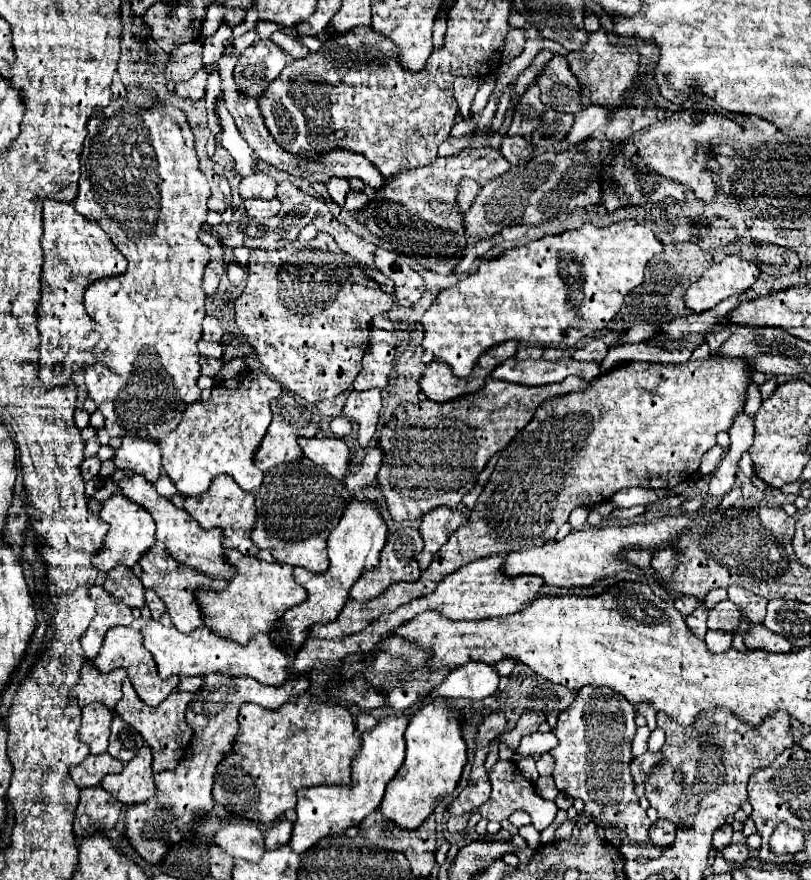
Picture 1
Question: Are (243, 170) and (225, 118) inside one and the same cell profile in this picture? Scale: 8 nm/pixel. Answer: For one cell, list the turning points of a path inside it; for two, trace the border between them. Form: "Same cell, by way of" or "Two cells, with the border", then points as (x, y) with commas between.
Same cell, by way of (235, 144)

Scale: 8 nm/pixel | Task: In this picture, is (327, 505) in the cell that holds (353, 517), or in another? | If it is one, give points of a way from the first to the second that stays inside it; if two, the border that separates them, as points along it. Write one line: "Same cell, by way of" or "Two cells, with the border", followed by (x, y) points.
Two cells, with the border (330, 567), (327, 541), (329, 540), (330, 532), (334, 531), (334, 528), (337, 528), (337, 525), (340, 523), (347, 504)

